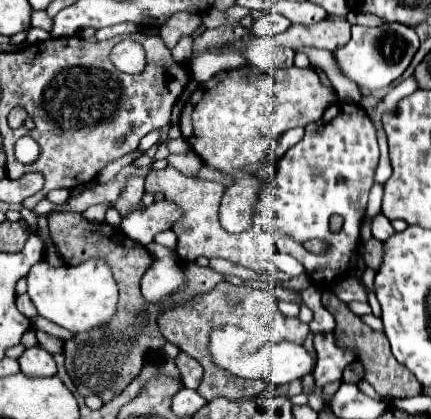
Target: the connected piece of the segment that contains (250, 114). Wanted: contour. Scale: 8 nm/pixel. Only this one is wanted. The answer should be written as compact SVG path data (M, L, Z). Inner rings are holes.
M254 67L220 71L192 93L180 115L179 127L188 145L206 165L234 177L234 185L226 187L220 205L220 225L228 233L250 229L258 209L258 197L266 185L266 179L256 179L242 171L242 167L262 161L268 149L278 143L288 129L318 121L324 109L334 101L336 93L320 81L312 67L274 69L274 75Z

